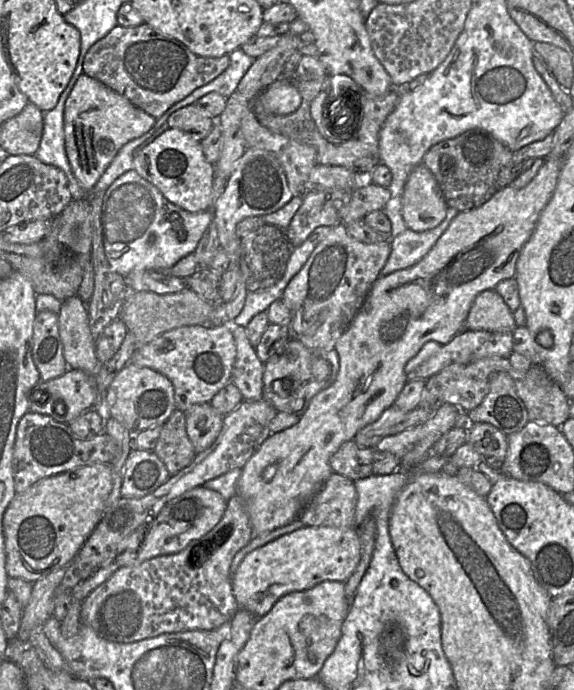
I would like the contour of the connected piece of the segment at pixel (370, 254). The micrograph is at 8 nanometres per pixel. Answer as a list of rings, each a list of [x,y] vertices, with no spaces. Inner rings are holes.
[[[344,224],[331,228],[331,232],[316,246],[301,270],[290,280],[281,298],[289,310],[286,329],[290,338],[302,342],[308,348],[326,351],[335,348],[336,342],[361,308],[371,286],[380,277],[391,252],[390,240],[368,244],[351,237]],[[304,311],[311,312],[308,322],[302,318]]]

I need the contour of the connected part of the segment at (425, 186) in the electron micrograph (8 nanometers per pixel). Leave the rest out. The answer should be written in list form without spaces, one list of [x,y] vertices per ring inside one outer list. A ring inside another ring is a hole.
[[[423,163],[410,173],[402,196],[402,216],[408,229],[422,232],[438,226],[447,214],[439,184]]]

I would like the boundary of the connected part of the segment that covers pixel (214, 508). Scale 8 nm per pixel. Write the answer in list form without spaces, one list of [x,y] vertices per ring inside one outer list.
[[[203,486],[191,489],[169,501],[148,525],[146,537],[139,546],[119,554],[114,561],[119,568],[129,567],[157,556],[181,552],[192,541],[210,532],[222,519],[226,509],[227,501],[217,491]]]

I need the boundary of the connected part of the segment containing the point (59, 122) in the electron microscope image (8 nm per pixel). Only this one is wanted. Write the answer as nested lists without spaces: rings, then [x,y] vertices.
[[[71,79],[59,96],[56,106],[44,113],[43,130],[38,149],[34,156],[44,164],[54,166],[66,175],[73,174],[65,153],[64,106],[77,79]]]

